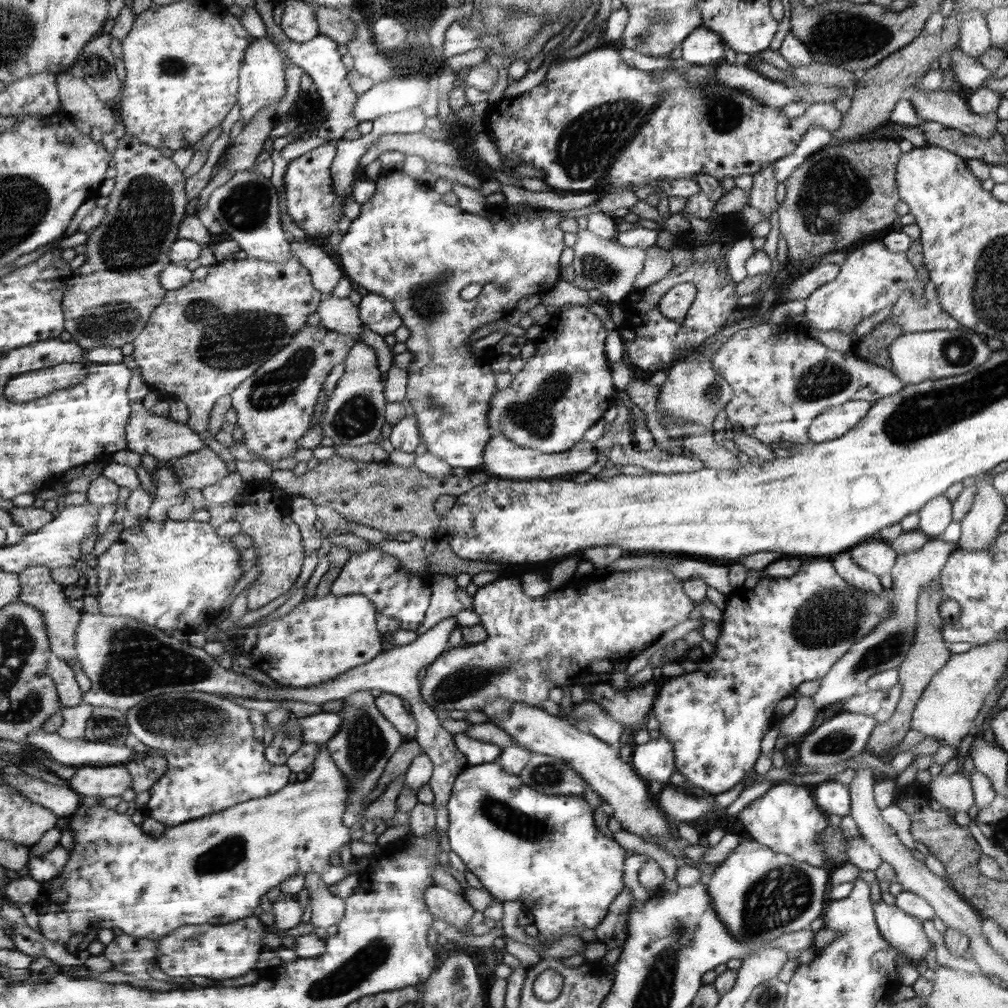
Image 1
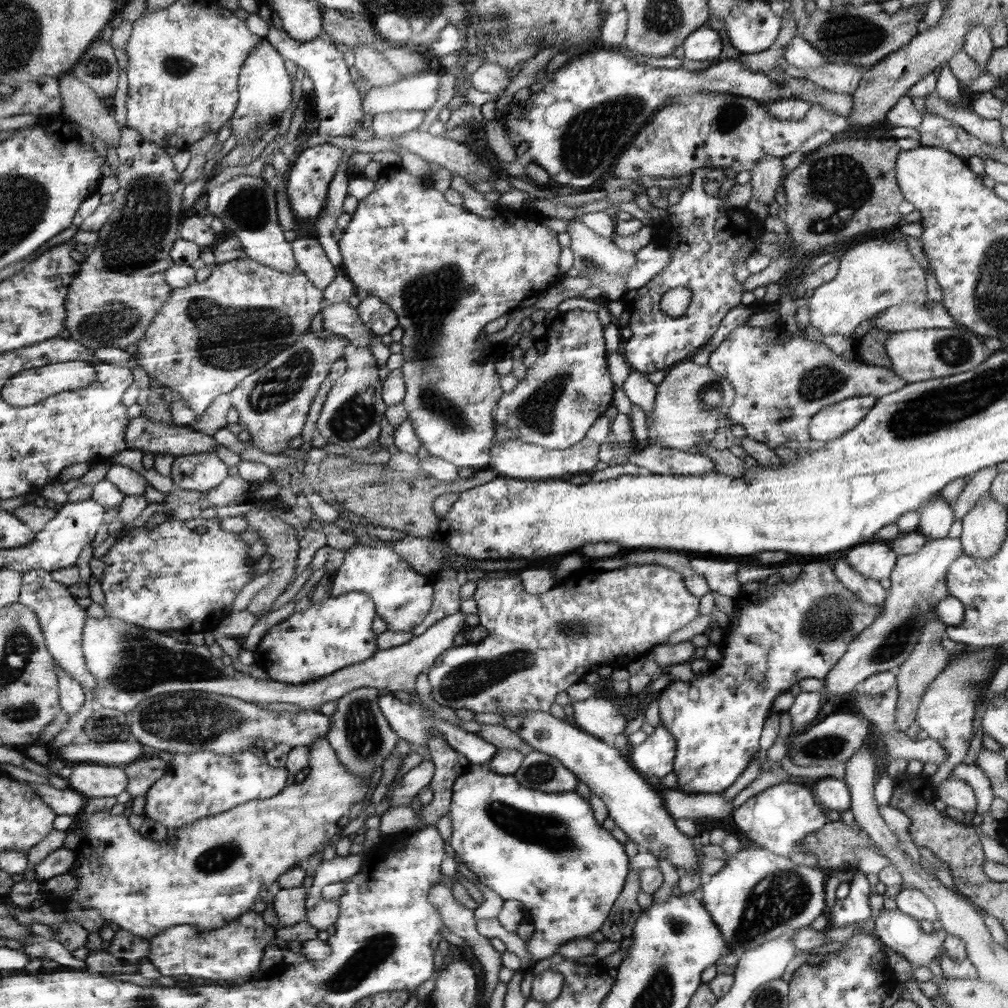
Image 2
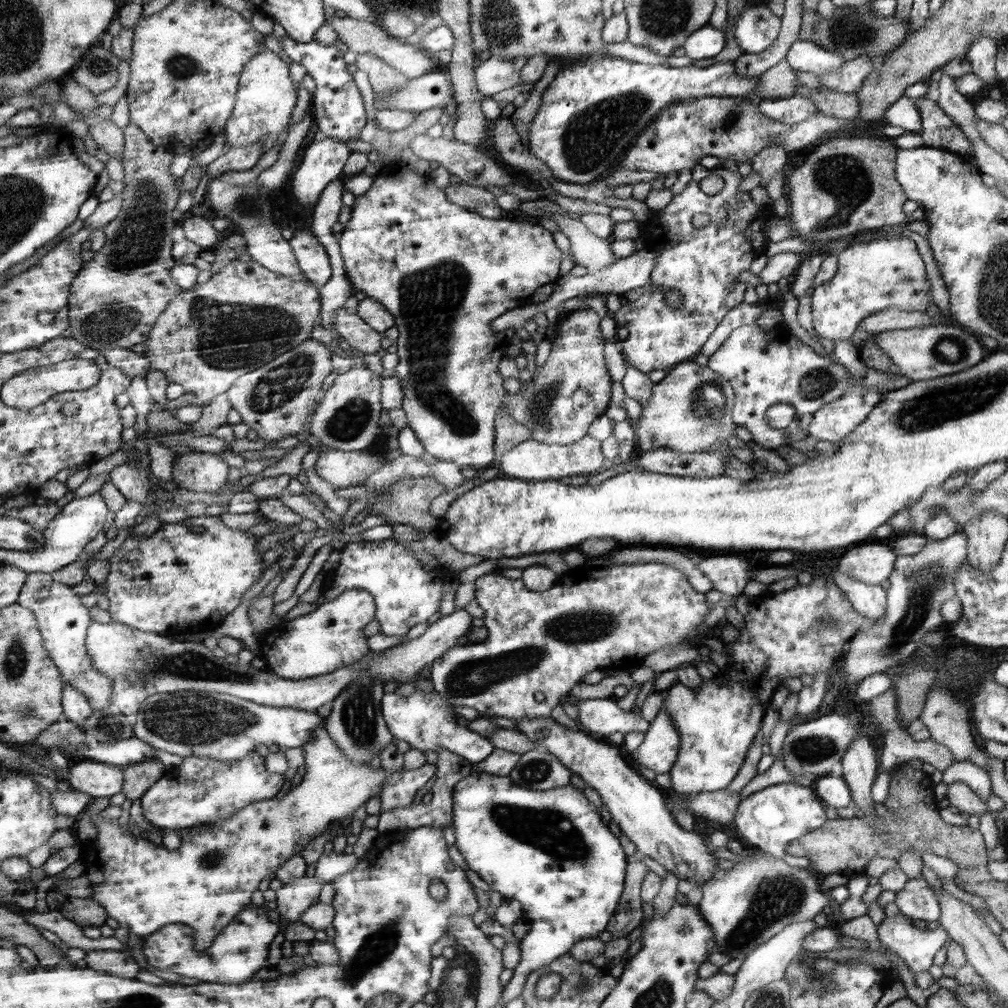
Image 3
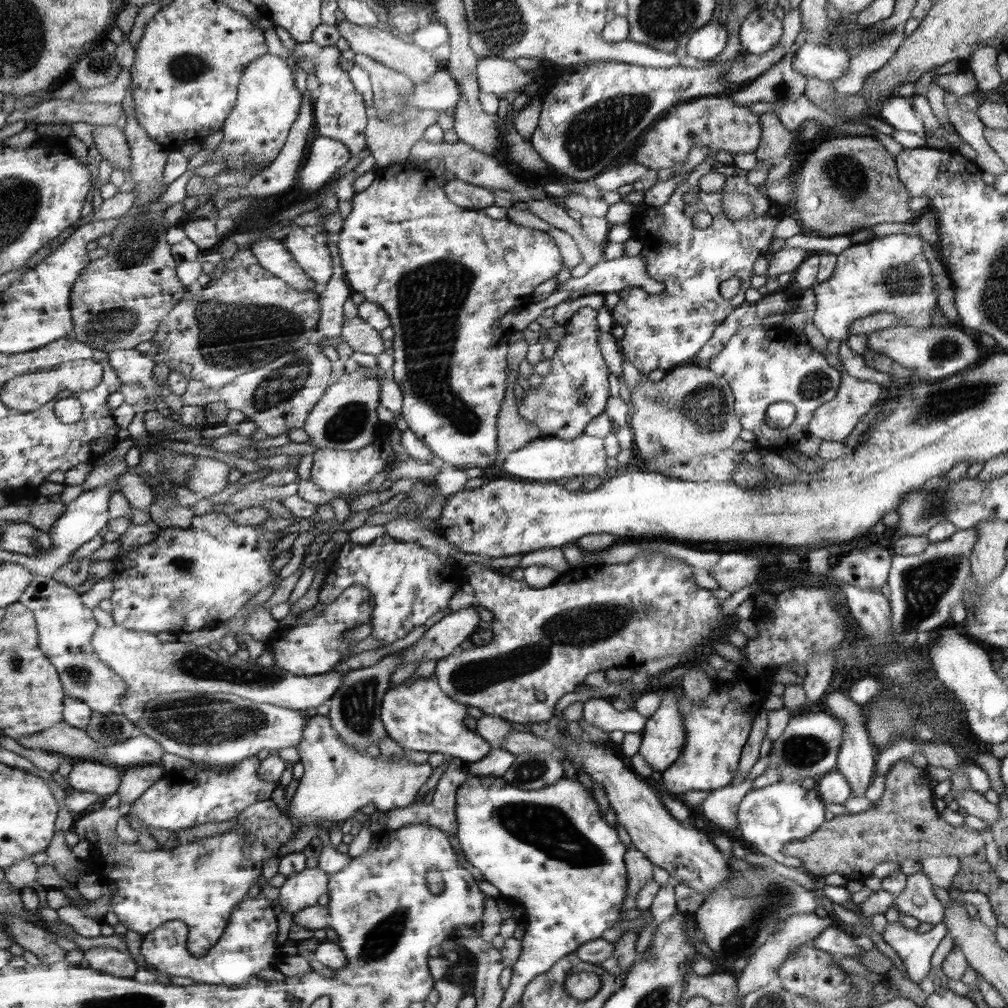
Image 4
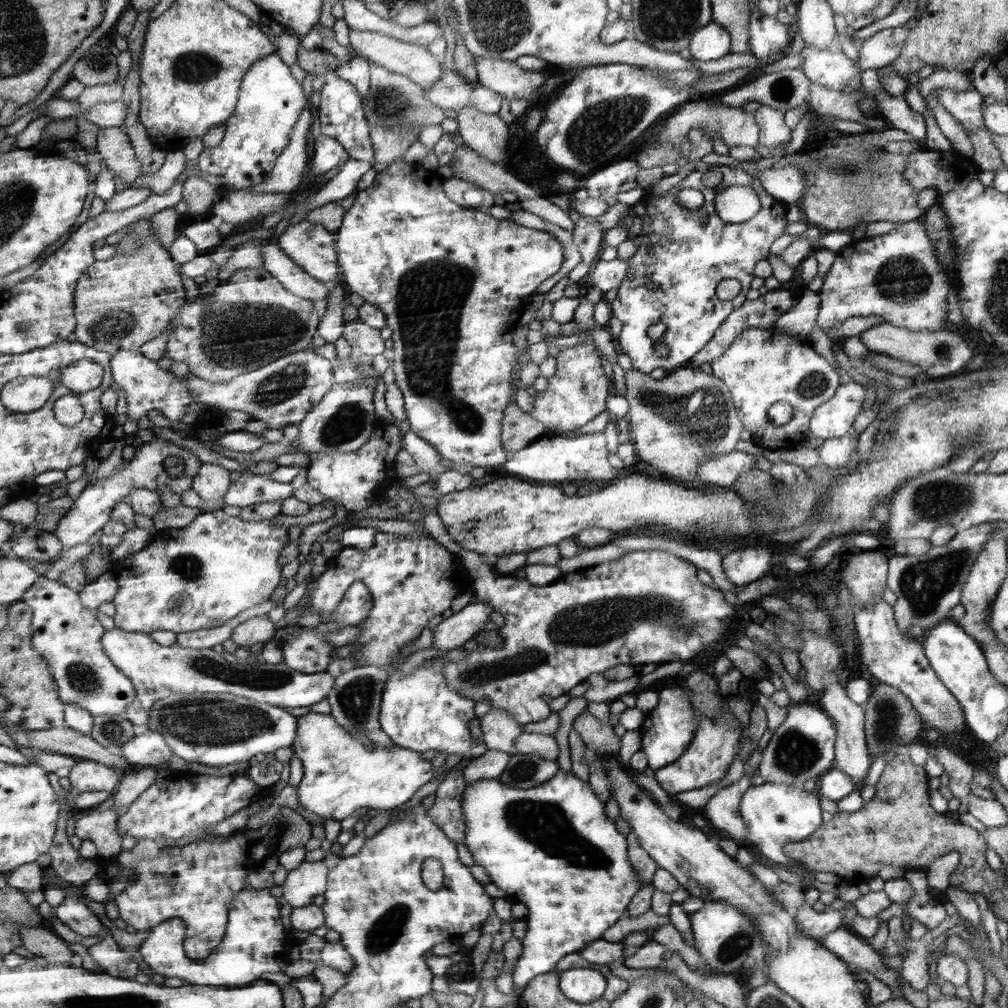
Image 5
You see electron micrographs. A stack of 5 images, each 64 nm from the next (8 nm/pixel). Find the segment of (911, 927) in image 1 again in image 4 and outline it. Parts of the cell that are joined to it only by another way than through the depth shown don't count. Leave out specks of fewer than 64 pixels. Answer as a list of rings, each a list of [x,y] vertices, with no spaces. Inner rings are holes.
[[[944,921],[925,934],[906,929],[899,922],[888,922],[881,936],[900,956],[908,978],[920,984],[926,976],[930,976],[930,959],[946,933]]]

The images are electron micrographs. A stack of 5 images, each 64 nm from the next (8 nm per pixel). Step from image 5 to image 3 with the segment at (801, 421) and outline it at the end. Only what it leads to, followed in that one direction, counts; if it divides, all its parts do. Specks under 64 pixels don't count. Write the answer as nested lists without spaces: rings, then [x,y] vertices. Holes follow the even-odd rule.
[[[756,323],[738,327],[733,331],[733,334],[725,340],[720,350],[717,350],[713,355],[709,356],[708,364],[706,364],[708,368],[713,369],[714,372],[725,377],[730,384],[733,384],[734,392],[737,393],[737,403],[734,404],[733,414],[737,426],[747,428],[752,434],[751,440],[766,449],[776,450],[780,448],[780,446],[783,446],[785,442],[791,444],[795,440],[806,439],[809,435],[809,424],[812,422],[812,417],[816,412],[825,404],[833,403],[836,399],[840,399],[846,391],[853,388],[853,384],[856,381],[881,390],[882,395],[888,391],[904,388],[913,381],[904,375],[896,376],[893,373],[882,372],[874,368],[869,368],[865,374],[852,376],[839,362],[836,360],[830,361],[828,357],[821,356],[809,345],[798,342],[798,344],[794,346],[794,344],[784,342],[784,340],[792,340],[792,338],[786,334],[786,330],[784,330],[784,336],[782,336],[780,340],[782,340],[782,342],[778,342],[778,344],[774,342],[773,328],[770,332],[766,332],[766,330],[762,330],[762,327]],[[780,403],[791,404],[795,408],[794,422],[786,428],[776,429],[770,424],[770,419],[766,414],[766,410],[768,410],[770,406]]]

